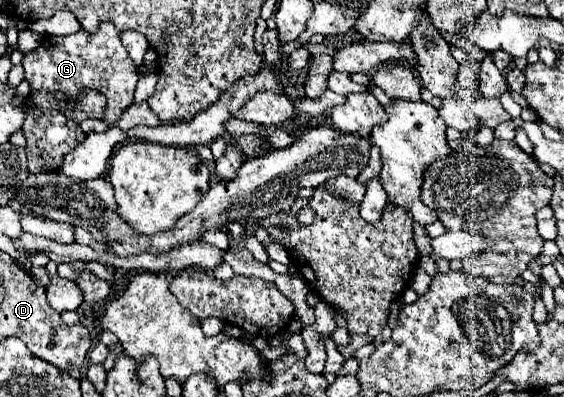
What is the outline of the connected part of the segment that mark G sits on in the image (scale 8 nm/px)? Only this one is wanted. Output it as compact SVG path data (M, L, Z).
M101 22L95 34L79 30L69 36L41 38L39 46L23 58L23 68L33 90L59 90L69 94L71 100L75 100L77 94L87 86L103 92L107 96L107 114L103 120L109 124L115 124L121 112L133 102L135 84L139 80L135 72L137 68L119 40L119 30L111 22Z

